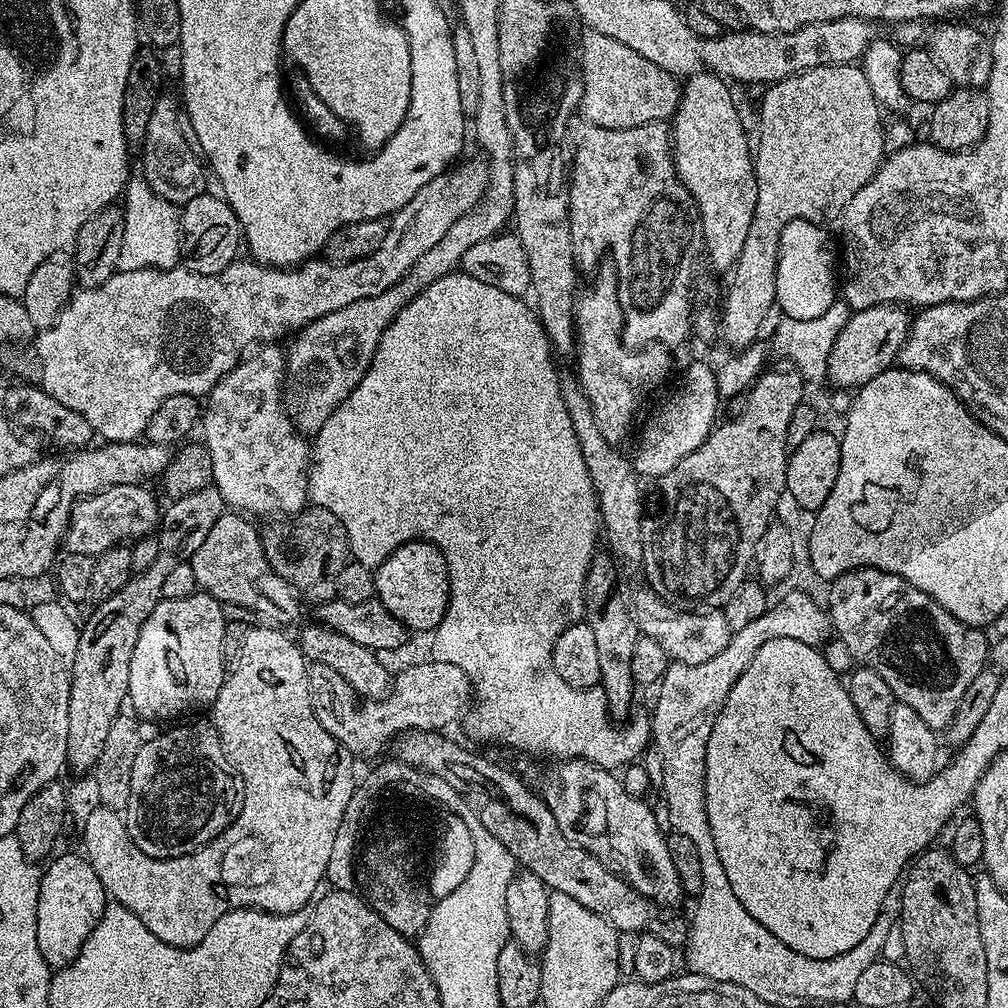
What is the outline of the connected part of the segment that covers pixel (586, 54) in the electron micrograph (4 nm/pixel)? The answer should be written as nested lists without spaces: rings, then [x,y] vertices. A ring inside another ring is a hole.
[[[593,28],[579,37],[578,67],[584,84],[578,112],[594,126],[633,128],[655,120],[668,122],[680,105],[682,88],[677,77],[654,66],[654,62],[630,50],[630,46],[622,46],[622,42],[606,38],[606,34],[598,34]]]

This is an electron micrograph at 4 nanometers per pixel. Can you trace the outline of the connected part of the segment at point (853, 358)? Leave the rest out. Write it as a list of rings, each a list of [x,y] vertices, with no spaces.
[[[879,304],[853,311],[834,342],[834,350],[830,350],[827,383],[832,383],[836,390],[859,390],[870,378],[878,378],[878,374],[893,367],[912,329],[913,317],[908,312],[907,307],[899,304]]]

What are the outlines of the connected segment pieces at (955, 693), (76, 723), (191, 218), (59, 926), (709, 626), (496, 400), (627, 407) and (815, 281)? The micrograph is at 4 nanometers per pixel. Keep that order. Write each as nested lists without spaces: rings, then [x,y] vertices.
[[[855,568],[852,572],[844,572],[831,581],[827,588],[828,604],[826,600],[826,611],[828,617],[832,620],[832,630],[835,639],[841,640],[846,644],[846,648],[852,655],[853,661],[859,667],[869,668],[874,670],[874,674],[880,675],[885,680],[886,686],[890,686],[890,690],[896,695],[897,701],[910,706],[910,710],[914,710],[920,715],[922,722],[926,722],[926,726],[937,730],[947,728],[948,723],[951,722],[958,710],[958,702],[962,702],[962,694],[966,694],[967,688],[970,687],[970,682],[974,682],[974,678],[978,678],[978,674],[985,671],[986,665],[989,663],[990,636],[987,636],[989,633],[985,629],[971,628],[968,624],[958,622],[958,618],[954,618],[954,614],[942,610],[942,606],[938,606],[938,602],[934,602],[934,598],[922,594],[917,588],[910,586],[910,582],[898,578],[898,574],[890,574],[877,568]]]
[[[214,486],[203,488],[202,490],[194,490],[194,494],[186,494],[186,498],[178,498],[172,500],[169,503],[169,508],[163,509],[160,517],[160,523],[158,525],[158,531],[155,533],[155,538],[158,542],[158,556],[150,568],[145,572],[138,572],[133,575],[132,579],[126,582],[126,586],[122,586],[122,590],[118,590],[114,594],[105,596],[103,600],[99,601],[95,605],[96,609],[88,616],[88,621],[83,621],[80,629],[80,637],[78,638],[78,646],[76,652],[72,655],[70,661],[70,730],[68,731],[68,758],[66,761],[69,769],[73,768],[76,772],[88,772],[91,773],[95,769],[96,763],[98,762],[98,754],[102,754],[102,746],[106,743],[106,734],[110,730],[110,722],[114,722],[114,718],[121,715],[122,709],[125,707],[126,697],[128,695],[128,683],[130,682],[130,658],[134,654],[134,642],[138,642],[138,634],[142,630],[142,626],[146,622],[146,618],[150,618],[150,614],[154,614],[154,606],[158,606],[158,602],[162,599],[162,582],[168,577],[177,566],[189,563],[192,555],[198,550],[198,546],[202,546],[206,542],[206,534],[210,534],[210,529],[214,527],[214,522],[218,522],[218,518],[222,518],[226,511],[226,505],[222,494]]]
[[[206,190],[202,195],[190,198],[182,205],[182,211],[179,213],[180,218],[180,259],[183,267],[191,270],[194,274],[218,274],[226,270],[238,259],[239,250],[242,248],[242,233],[240,223],[234,214],[234,210],[228,205],[228,201],[223,195],[215,194],[211,196],[211,191]]]
[[[72,852],[65,856],[56,854],[47,864],[48,869],[43,869],[38,890],[38,950],[42,950],[42,958],[49,969],[55,970],[65,968],[78,958],[82,942],[90,938],[94,926],[98,926],[102,918],[106,893],[102,882],[98,882],[98,874],[94,874],[94,866],[90,866],[83,855],[75,856]]]
[[[651,590],[637,594],[636,608],[634,604],[634,621],[639,635],[649,636],[654,642],[658,642],[658,646],[662,646],[662,650],[666,650],[669,661],[677,664],[689,664],[690,666],[698,666],[698,662],[707,662],[708,659],[714,658],[714,654],[726,650],[734,631],[728,625],[728,620],[724,617],[721,609],[685,610],[668,604],[661,596],[656,595]]]
[[[453,274],[438,278],[430,286],[426,286],[426,290],[419,292],[419,294],[396,315],[394,322],[382,334],[382,338],[378,342],[378,350],[374,354],[374,358],[366,370],[366,374],[358,382],[358,386],[354,386],[354,390],[350,395],[336,407],[334,414],[330,414],[330,418],[326,418],[322,430],[316,432],[314,447],[310,452],[308,495],[311,503],[315,505],[315,507],[329,508],[338,518],[338,522],[342,522],[342,526],[348,535],[348,550],[351,559],[357,564],[375,570],[387,556],[394,554],[394,550],[398,550],[398,546],[409,544],[411,540],[424,540],[428,544],[433,544],[442,554],[442,558],[446,558],[446,570],[448,571],[448,609],[442,618],[442,622],[431,633],[431,655],[438,662],[450,662],[450,666],[458,666],[458,670],[465,672],[472,680],[472,691],[475,700],[462,720],[462,724],[468,727],[468,736],[470,739],[481,740],[484,744],[505,744],[508,748],[517,748],[520,752],[533,752],[536,756],[557,756],[555,759],[560,762],[565,760],[586,760],[589,764],[596,764],[600,768],[620,770],[633,762],[639,761],[641,757],[643,757],[652,738],[651,719],[649,719],[647,715],[633,715],[631,719],[624,722],[629,722],[629,724],[624,724],[620,729],[616,729],[615,726],[612,725],[615,724],[613,717],[608,714],[608,706],[604,703],[603,691],[601,691],[599,687],[585,689],[572,688],[566,682],[562,682],[562,678],[558,678],[558,674],[552,665],[552,651],[554,650],[554,642],[558,638],[558,634],[562,634],[562,630],[566,630],[572,624],[581,623],[586,616],[586,609],[584,606],[584,583],[588,577],[588,567],[591,566],[598,552],[598,549],[596,549],[598,505],[596,503],[596,491],[590,487],[590,481],[588,479],[589,469],[584,461],[584,451],[580,448],[580,440],[576,437],[576,431],[572,429],[572,419],[568,413],[566,396],[560,393],[560,380],[556,377],[556,364],[552,361],[554,349],[552,345],[549,344],[548,337],[544,335],[544,327],[540,324],[540,317],[536,315],[535,311],[533,311],[529,305],[527,308],[524,303],[525,301],[523,299],[508,297],[506,290],[498,290],[498,286],[486,286],[486,282],[478,282],[478,278],[463,274]]]
[[[611,263],[599,265],[595,273],[596,281],[588,289],[579,293],[576,302],[576,376],[580,379],[583,399],[588,401],[600,431],[600,439],[605,445],[616,446],[619,440],[628,436],[640,407],[648,400],[648,395],[668,376],[668,356],[663,347],[648,346],[643,350],[633,350],[624,342],[624,315],[618,302],[618,288],[616,286],[616,270]]]
[[[795,220],[782,230],[776,254],[776,302],[775,307],[784,311],[789,320],[818,318],[838,299],[838,264],[832,261],[832,244],[823,232],[821,225],[814,220]]]

